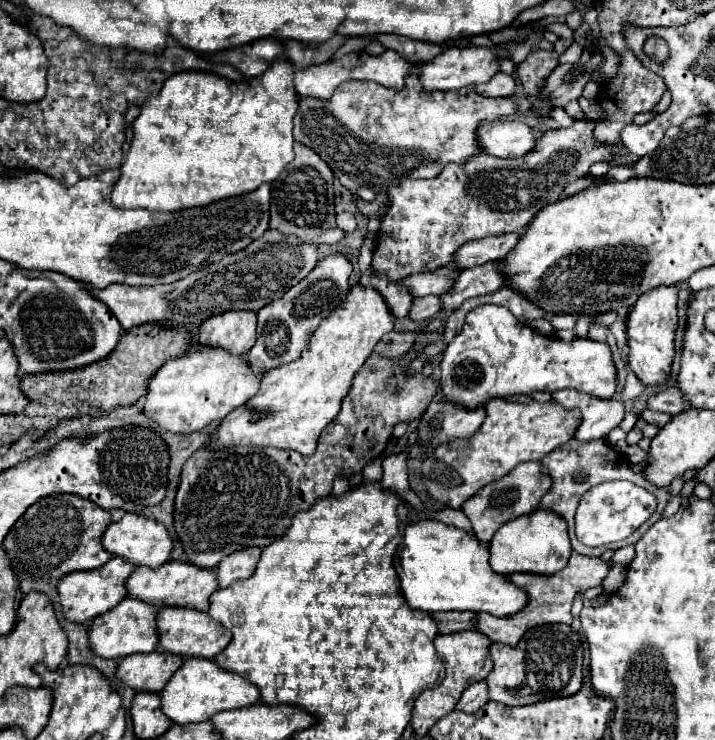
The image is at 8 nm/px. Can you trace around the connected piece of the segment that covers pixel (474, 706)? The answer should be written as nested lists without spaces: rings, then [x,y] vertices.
[[[480,681],[480,683],[470,685],[470,687],[462,693],[460,701],[456,703],[456,709],[462,711],[462,713],[476,713],[482,705],[486,705],[486,701],[488,701],[486,683]]]

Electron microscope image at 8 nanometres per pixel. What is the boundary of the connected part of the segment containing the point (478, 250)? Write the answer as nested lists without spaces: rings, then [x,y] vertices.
[[[518,233],[512,235],[498,235],[490,239],[480,239],[480,241],[470,241],[464,243],[452,257],[452,261],[458,265],[458,269],[468,269],[474,265],[484,265],[490,261],[496,261],[504,257],[518,241]]]

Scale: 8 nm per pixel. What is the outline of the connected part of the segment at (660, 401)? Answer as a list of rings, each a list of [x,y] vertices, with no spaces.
[[[668,387],[660,393],[654,393],[650,399],[648,399],[648,409],[652,411],[662,411],[662,413],[670,413],[670,415],[678,415],[686,409],[684,401],[682,401],[682,395],[676,387]]]

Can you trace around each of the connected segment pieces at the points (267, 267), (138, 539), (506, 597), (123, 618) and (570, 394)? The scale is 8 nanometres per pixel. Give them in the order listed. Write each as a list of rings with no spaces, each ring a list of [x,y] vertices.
[[[268,229],[266,235],[250,243],[250,247],[234,255],[224,255],[222,261],[210,263],[210,267],[202,267],[178,283],[162,287],[130,287],[116,283],[106,289],[96,289],[90,285],[84,287],[118,317],[126,331],[138,325],[164,321],[180,327],[198,327],[202,321],[218,313],[260,311],[264,305],[280,299],[290,287],[300,283],[316,267],[316,261],[316,247],[298,243],[298,239],[290,239],[280,231]]]
[[[126,513],[118,523],[110,523],[108,529],[104,531],[102,537],[102,547],[112,553],[122,557],[124,561],[132,563],[134,567],[150,567],[158,569],[162,563],[170,561],[170,551],[172,551],[172,539],[166,529],[162,529],[160,523],[154,523],[142,515],[136,513]]]
[[[416,521],[404,529],[400,555],[394,561],[400,591],[412,609],[434,611],[474,611],[504,617],[518,613],[526,605],[526,593],[506,577],[496,575],[488,565],[488,547],[462,529],[440,521]]]
[[[124,599],[114,609],[94,617],[86,629],[88,629],[88,643],[90,649],[102,657],[102,659],[122,659],[134,653],[150,653],[156,649],[154,639],[154,607],[146,607],[146,603],[138,603],[136,599]]]
[[[560,391],[552,397],[562,407],[578,409],[582,413],[574,439],[584,443],[606,439],[606,435],[624,419],[624,405],[618,399],[594,399],[590,395],[578,395],[578,391]]]

